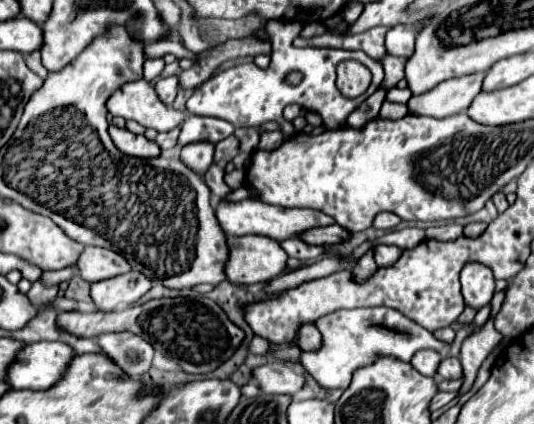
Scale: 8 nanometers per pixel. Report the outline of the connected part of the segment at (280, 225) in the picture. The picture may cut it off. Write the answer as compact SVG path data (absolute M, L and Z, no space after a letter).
M219 200L215 208L215 218L221 226L221 230L227 236L245 236L245 234L259 234L259 236L269 236L277 242L287 240L303 232L305 228L317 228L317 226L329 226L333 220L325 216L323 212L309 210L309 208L277 208L273 204L265 204L261 200L241 200L241 202L229 202L229 200Z

